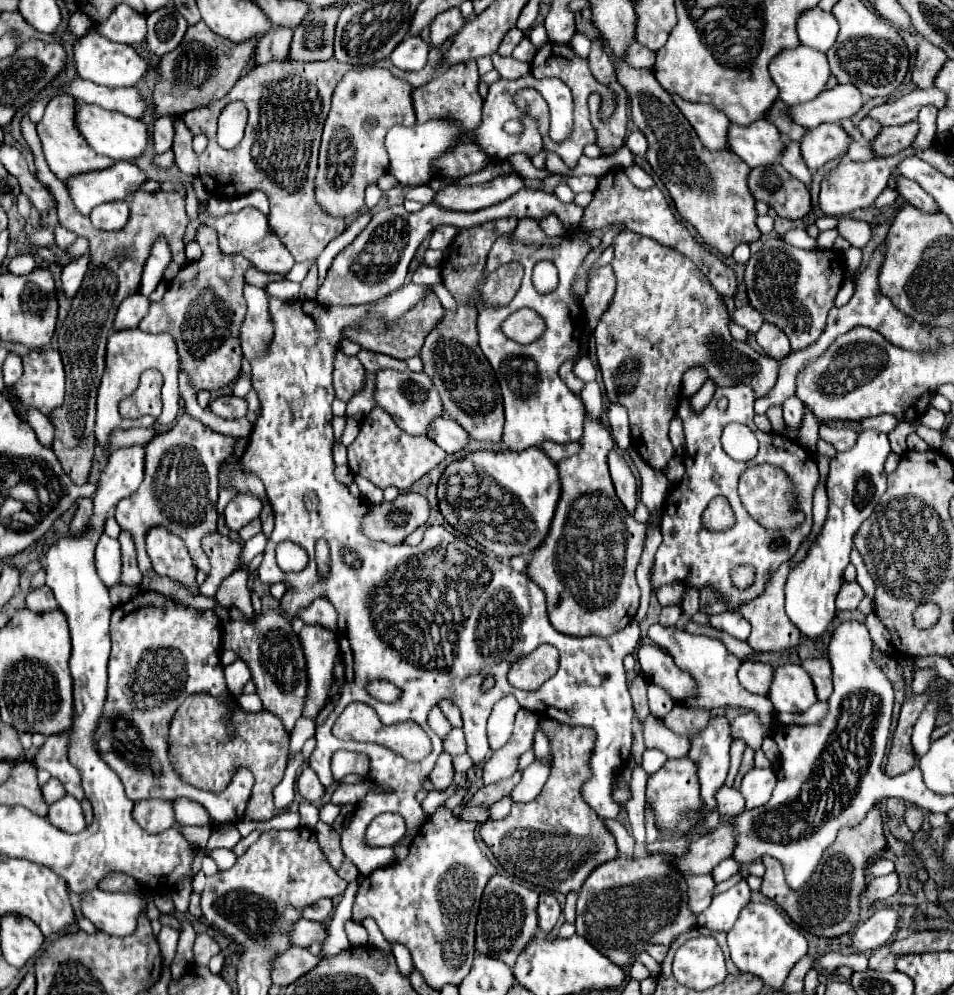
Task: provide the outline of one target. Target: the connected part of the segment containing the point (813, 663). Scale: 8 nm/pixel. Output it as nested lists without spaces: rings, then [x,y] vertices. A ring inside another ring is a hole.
[[[812,658],[812,660],[804,660],[802,666],[810,674],[814,686],[816,686],[818,700],[826,702],[832,694],[832,666],[830,666],[830,660],[828,658]]]

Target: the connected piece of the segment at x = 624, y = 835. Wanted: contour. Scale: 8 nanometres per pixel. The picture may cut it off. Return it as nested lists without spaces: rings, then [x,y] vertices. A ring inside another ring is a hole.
[[[604,820],[604,822],[610,828],[610,832],[614,834],[616,844],[618,844],[618,850],[622,854],[626,854],[628,858],[632,858],[634,856],[634,838],[632,838],[632,834],[618,820]]]

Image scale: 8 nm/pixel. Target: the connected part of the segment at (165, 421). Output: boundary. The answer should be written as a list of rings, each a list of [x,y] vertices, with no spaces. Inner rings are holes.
[[[139,328],[114,331],[108,338],[108,346],[106,346],[106,370],[102,376],[102,384],[98,388],[98,416],[96,416],[96,440],[104,452],[104,456],[108,456],[110,452],[110,434],[118,428],[136,428],[136,426],[168,426],[176,420],[176,416],[180,414],[180,392],[178,392],[178,352],[174,346],[174,338],[170,338],[170,334],[147,334]],[[148,368],[160,370],[164,376],[164,386],[162,386],[162,416],[160,418],[152,418],[152,416],[144,416],[144,418],[134,418],[134,420],[126,420],[120,416],[118,412],[118,404],[122,398],[130,396],[136,388],[138,388],[138,380],[140,374]]]

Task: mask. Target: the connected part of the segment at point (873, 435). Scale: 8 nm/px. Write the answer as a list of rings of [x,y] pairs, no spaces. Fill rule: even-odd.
[[[864,430],[852,450],[836,454],[830,462],[828,476],[828,500],[830,512],[826,524],[810,548],[806,560],[798,564],[786,582],[786,614],[790,622],[800,630],[802,636],[816,640],[822,636],[836,616],[836,594],[844,584],[844,568],[850,564],[850,550],[853,536],[861,523],[874,512],[880,502],[880,496],[886,490],[884,462],[890,454],[888,434],[880,430]],[[860,482],[860,488],[858,488]]]

